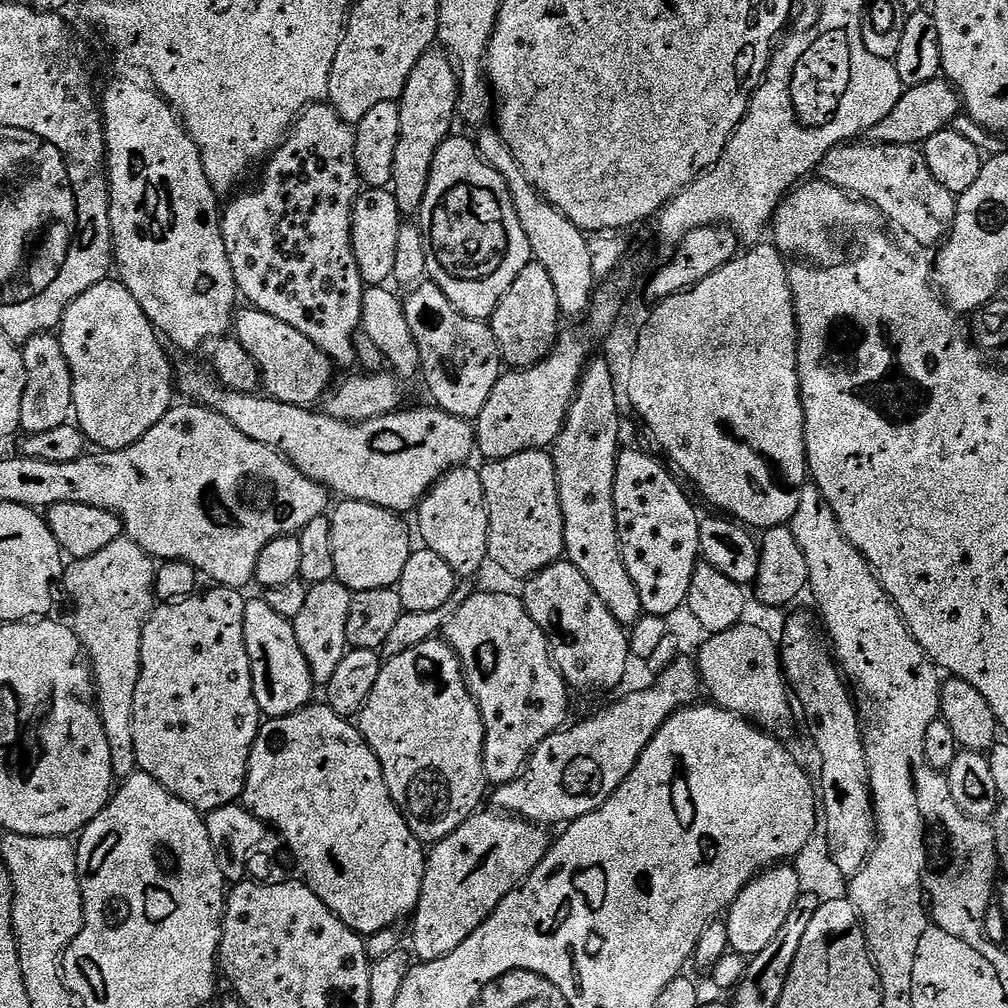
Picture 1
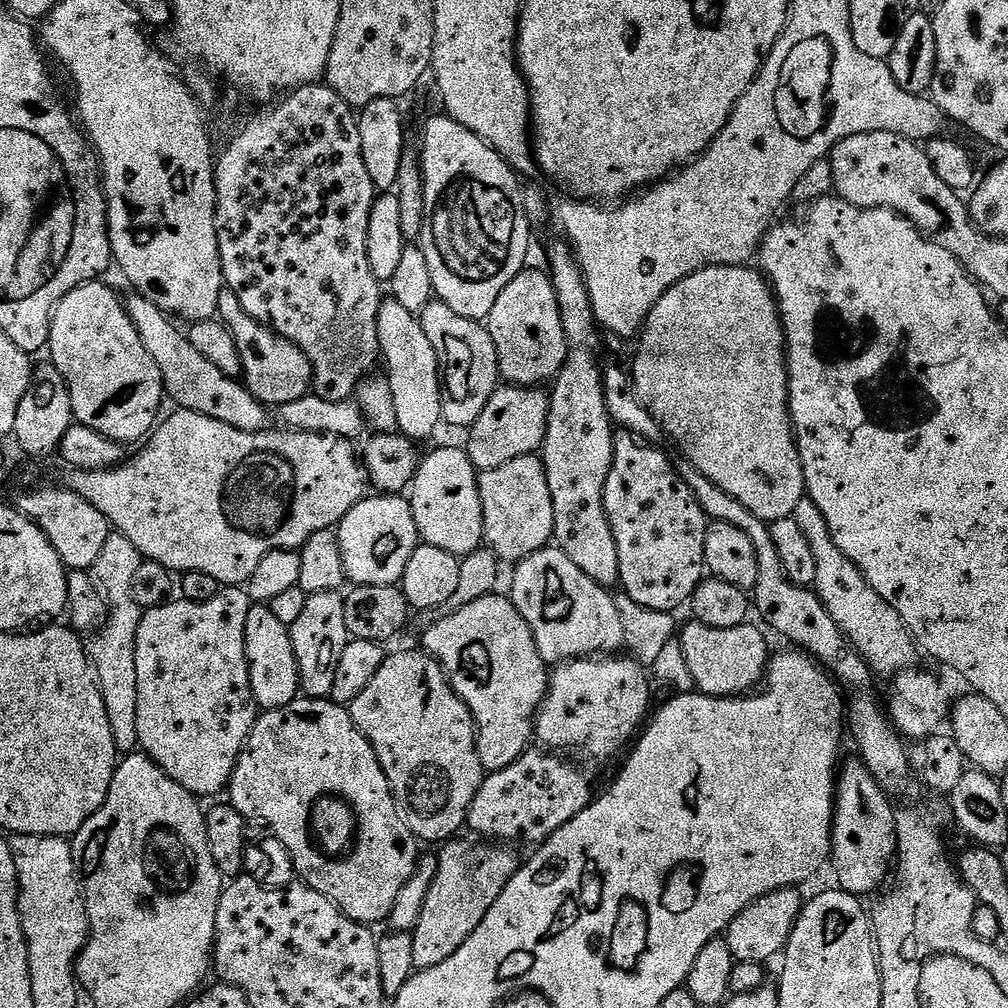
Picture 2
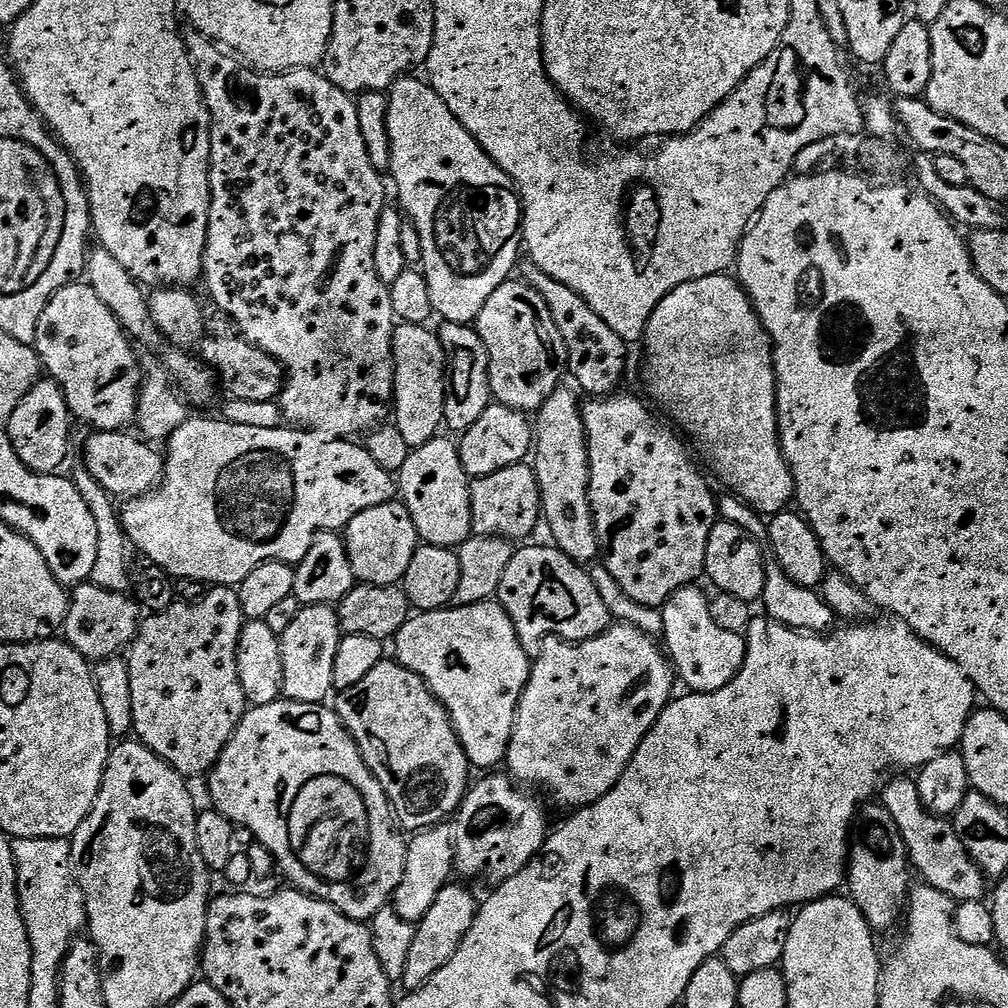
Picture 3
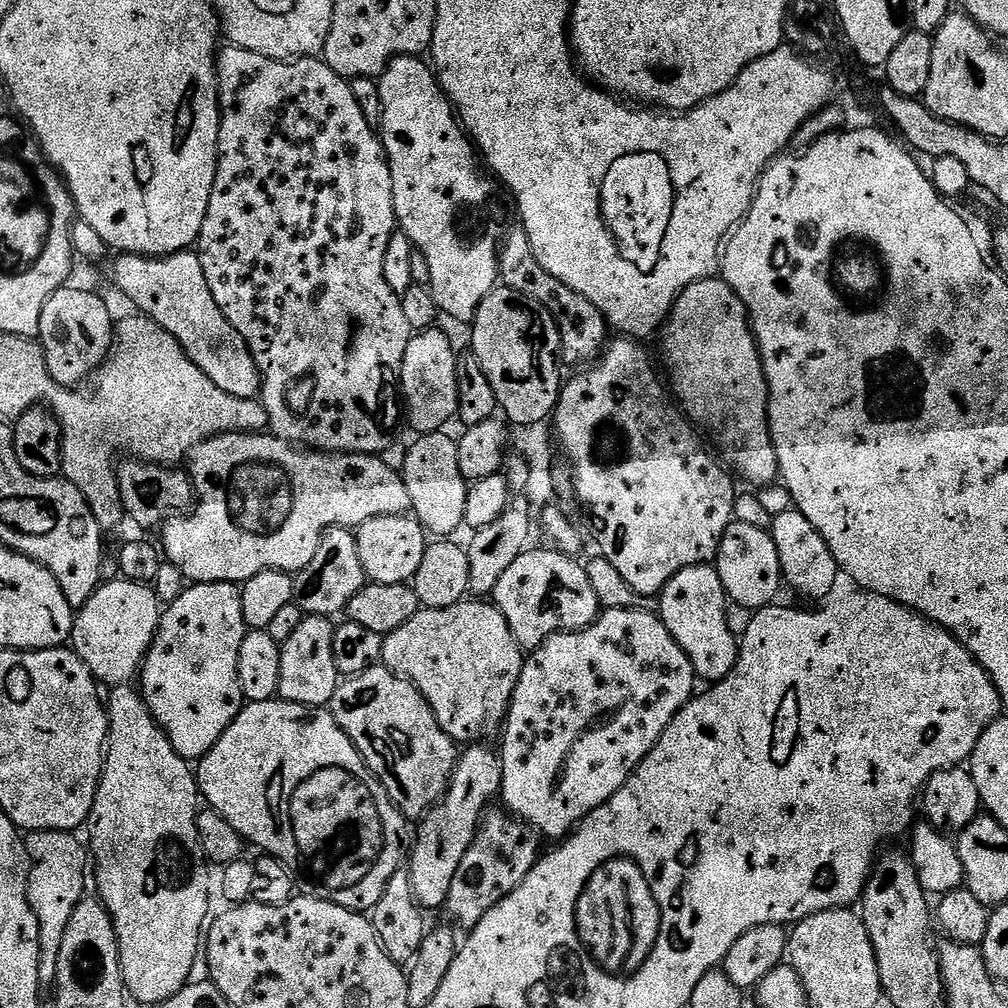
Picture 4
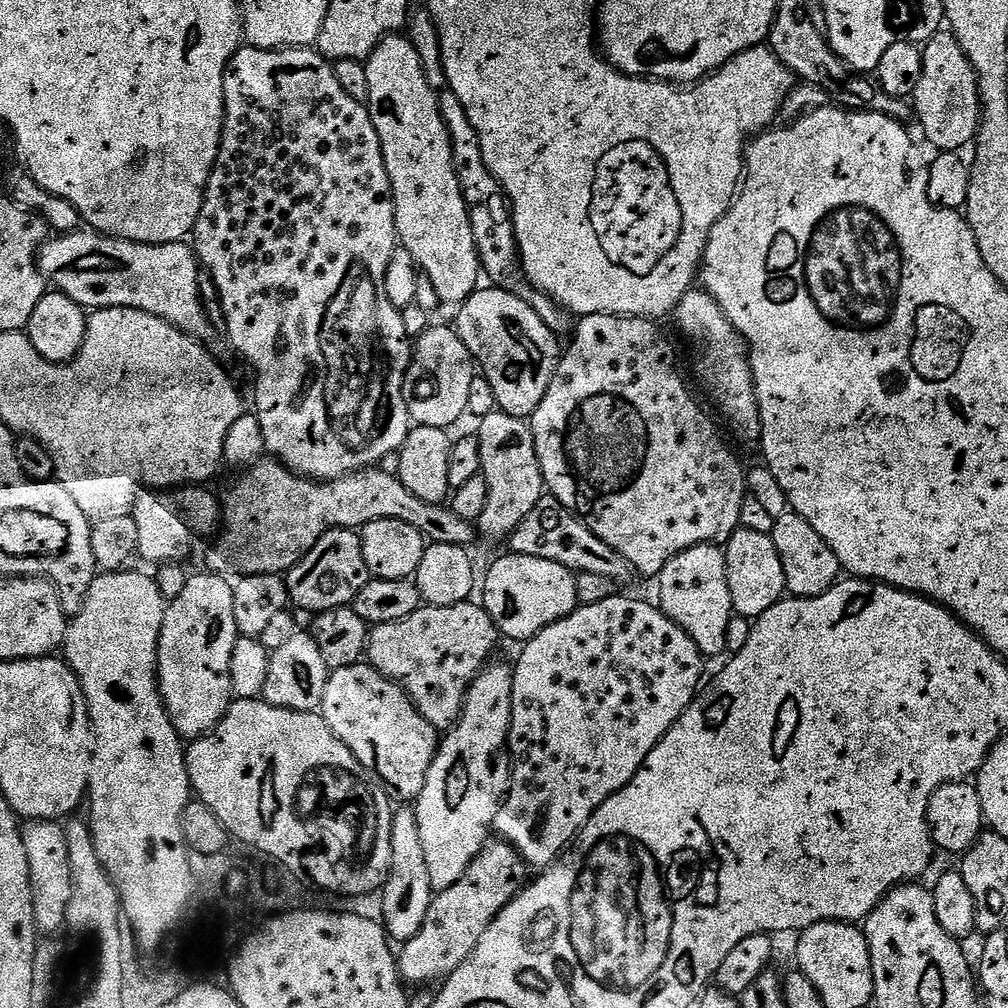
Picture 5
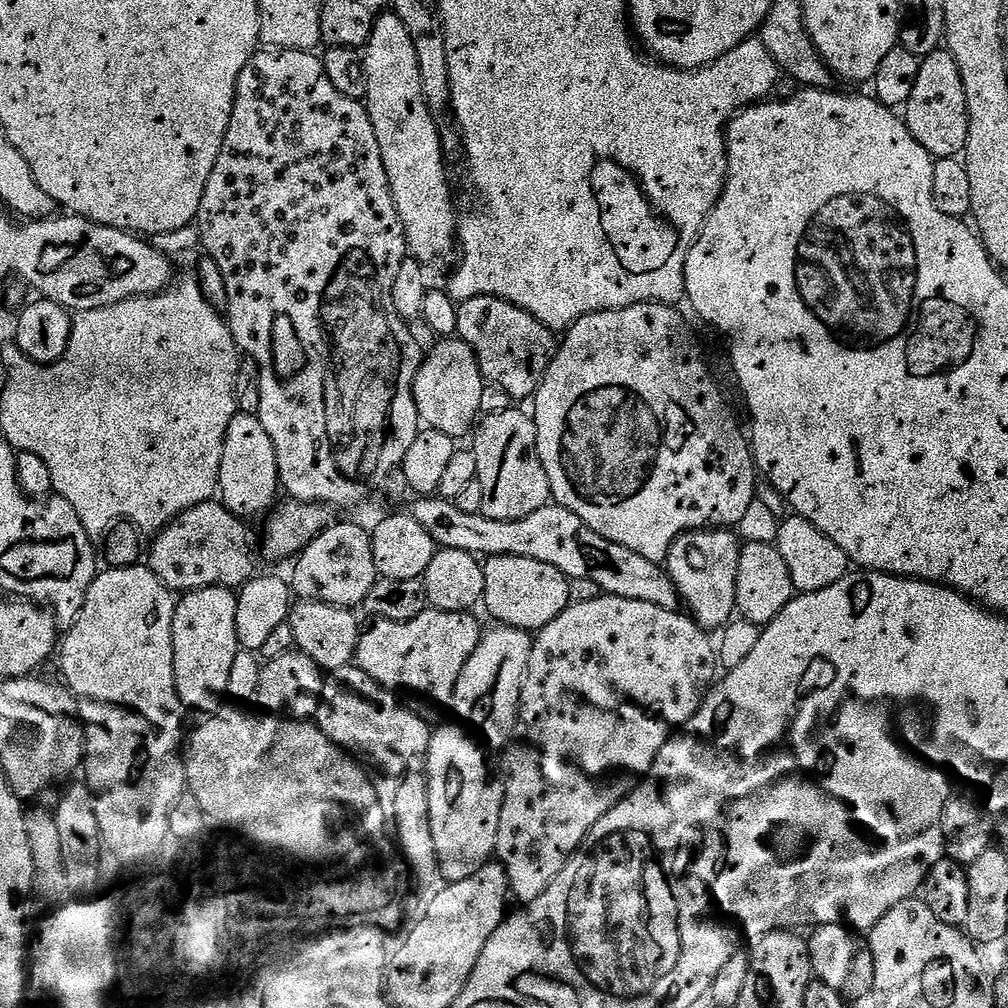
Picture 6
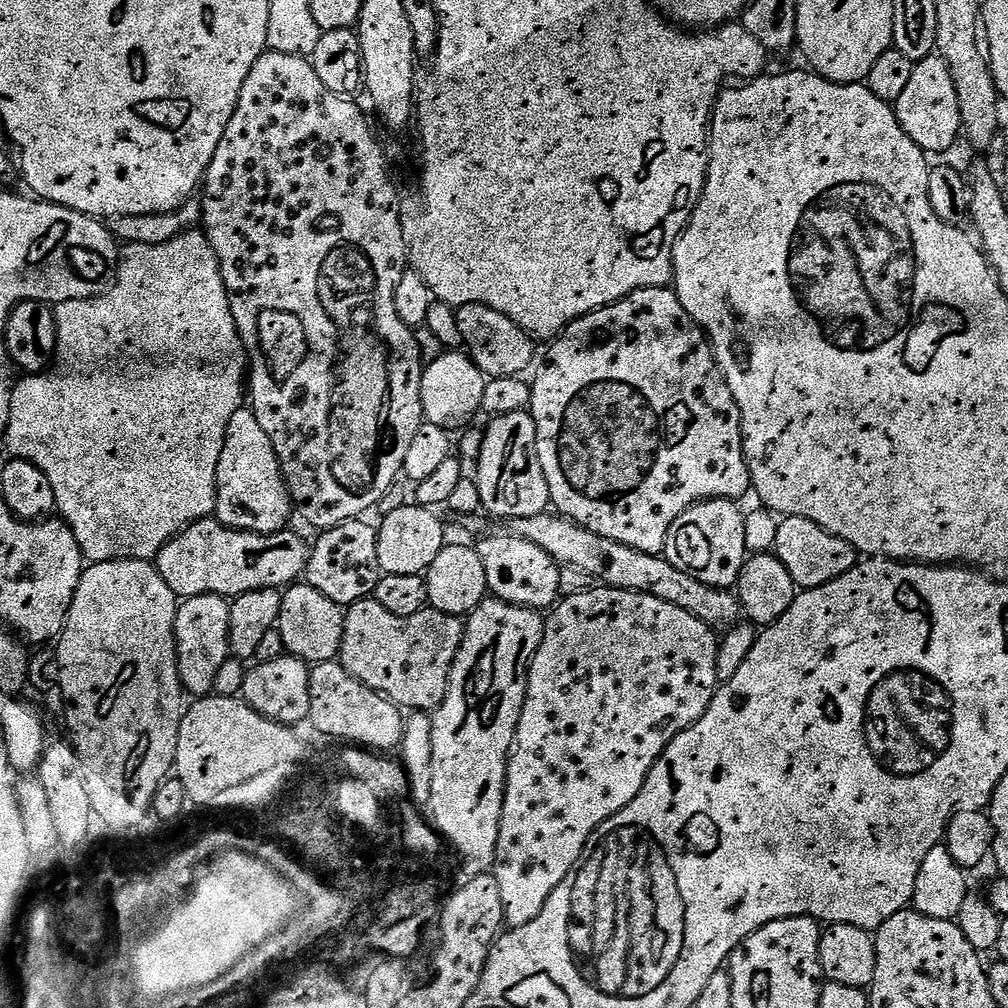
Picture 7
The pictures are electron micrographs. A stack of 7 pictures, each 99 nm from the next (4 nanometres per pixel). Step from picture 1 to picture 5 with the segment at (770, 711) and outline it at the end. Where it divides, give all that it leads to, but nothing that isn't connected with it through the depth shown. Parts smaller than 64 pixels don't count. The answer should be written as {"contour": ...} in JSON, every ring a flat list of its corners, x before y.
{"contour":[[699,544,666,562,658,577,660,600,658,607,698,646,705,658,723,653,726,649,726,626,733,618,730,586,726,582,726,558,723,547,715,544]]}

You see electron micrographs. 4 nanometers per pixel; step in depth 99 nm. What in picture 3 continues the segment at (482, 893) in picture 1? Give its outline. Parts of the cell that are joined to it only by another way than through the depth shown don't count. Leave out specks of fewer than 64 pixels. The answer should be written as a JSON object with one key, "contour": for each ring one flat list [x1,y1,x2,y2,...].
{"contour":[[449,882,444,887,442,894,438,894,434,906,430,906,426,918,416,925,414,946,410,946,410,959,406,962,406,974,402,981,403,987,406,986,405,989,418,989,430,977,438,974,438,970,442,970,442,966,446,966,446,962,454,958,466,934,472,929,472,923,476,921,478,900,472,897,470,889,456,883]]}

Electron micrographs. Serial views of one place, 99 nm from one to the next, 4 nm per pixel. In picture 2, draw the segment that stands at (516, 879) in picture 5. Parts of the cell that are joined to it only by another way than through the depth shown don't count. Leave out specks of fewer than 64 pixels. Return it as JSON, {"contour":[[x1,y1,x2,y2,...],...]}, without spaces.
{"contour":[[532,746,510,766,485,775,482,786,468,811,467,827,469,829,472,827,480,835,477,837,495,838,500,842,520,839,524,844,539,846,550,839,559,828,566,826,566,822,570,822,570,818,582,814,582,810,586,810,586,806,594,799,594,791,592,792,592,784,588,781,587,774,578,765,567,764,560,756,563,755]]}

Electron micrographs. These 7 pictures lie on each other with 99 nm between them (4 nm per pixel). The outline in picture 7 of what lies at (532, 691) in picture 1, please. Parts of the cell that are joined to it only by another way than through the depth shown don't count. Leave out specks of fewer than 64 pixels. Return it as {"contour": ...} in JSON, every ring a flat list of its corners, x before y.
{"contour":[[374,598,359,600,344,613,344,637,338,660,355,680,360,680,381,696,387,696,401,709,435,710,448,693,448,675,464,637,464,626,461,617,448,616,431,606,418,614,395,616]]}

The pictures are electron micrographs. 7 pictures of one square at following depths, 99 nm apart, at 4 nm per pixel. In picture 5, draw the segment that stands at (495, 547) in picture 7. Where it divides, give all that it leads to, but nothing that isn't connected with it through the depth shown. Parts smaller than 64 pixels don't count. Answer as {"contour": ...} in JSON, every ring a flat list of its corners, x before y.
{"contour":[[507,554,500,556,482,576,482,607,490,614,501,637,527,642,540,631,562,618,566,618,578,607,576,576,558,562,546,558]]}

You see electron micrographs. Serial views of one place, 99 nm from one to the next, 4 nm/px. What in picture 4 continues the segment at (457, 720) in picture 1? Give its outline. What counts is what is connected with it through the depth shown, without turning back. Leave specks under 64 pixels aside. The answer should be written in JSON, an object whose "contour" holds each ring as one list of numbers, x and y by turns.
{"contour":[[377,666,337,683,330,705,332,717,354,742,366,766,380,780,405,821,419,821,444,798,458,759,458,745,438,726,434,710,416,687,389,668]]}

